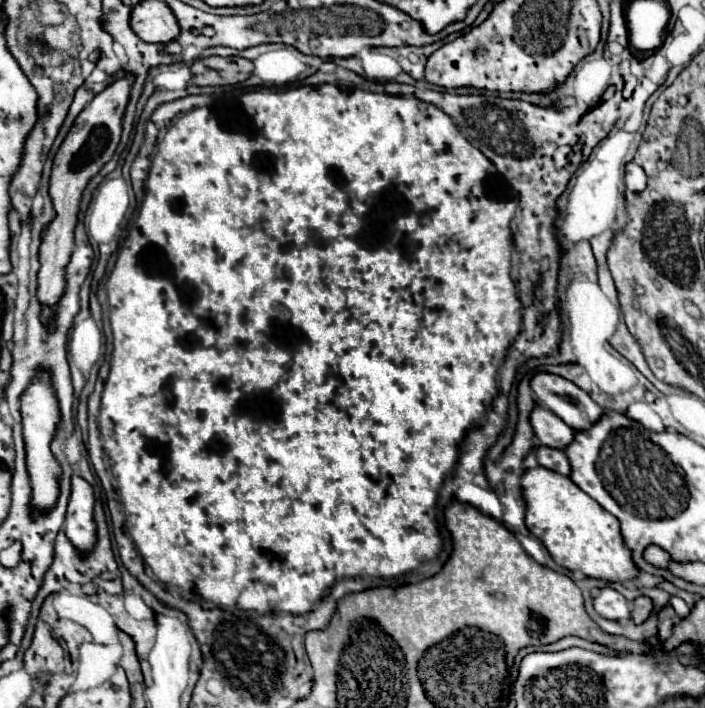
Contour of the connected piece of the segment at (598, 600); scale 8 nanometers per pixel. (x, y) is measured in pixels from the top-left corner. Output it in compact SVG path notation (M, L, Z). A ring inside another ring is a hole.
M603 587L599 597L595 597L593 605L595 605L595 611L605 619L619 621L623 617L629 617L627 599L619 591L615 591L613 587Z

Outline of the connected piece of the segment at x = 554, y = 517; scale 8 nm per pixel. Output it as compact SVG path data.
M539 465L527 469L521 475L521 483L527 507L525 525L547 547L557 565L605 581L629 581L637 575L631 553L623 543L619 521L569 477Z

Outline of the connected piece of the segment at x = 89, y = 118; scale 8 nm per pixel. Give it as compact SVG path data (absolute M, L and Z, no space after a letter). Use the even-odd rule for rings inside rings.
M125 75L117 81L113 81L107 89L103 89L75 119L69 135L65 137L63 145L59 147L55 161L53 161L53 171L51 171L51 187L49 195L53 199L57 217L55 221L47 227L43 233L43 243L39 249L39 261L41 261L41 271L39 271L39 287L37 287L37 297L43 303L43 319L49 321L49 317L55 311L55 305L59 297L63 295L65 289L65 267L69 263L71 251L73 251L73 229L77 225L77 213L79 213L79 199L93 175L99 173L99 169L115 155L115 149L121 139L121 125L123 125L123 115L129 103L129 89L133 85L133 75Z

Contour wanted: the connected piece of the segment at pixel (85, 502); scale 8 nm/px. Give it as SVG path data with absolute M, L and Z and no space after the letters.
M73 475L63 531L69 537L69 541L81 551L89 551L95 545L93 503L95 503L93 487L83 477Z

